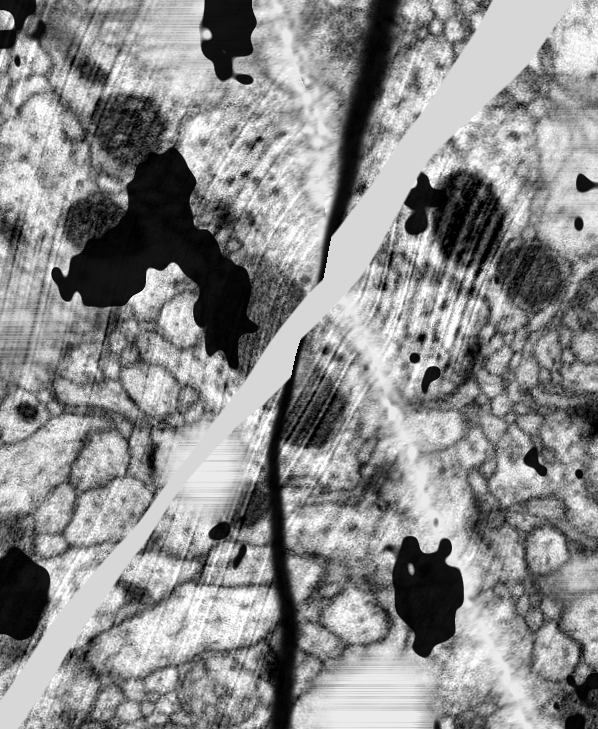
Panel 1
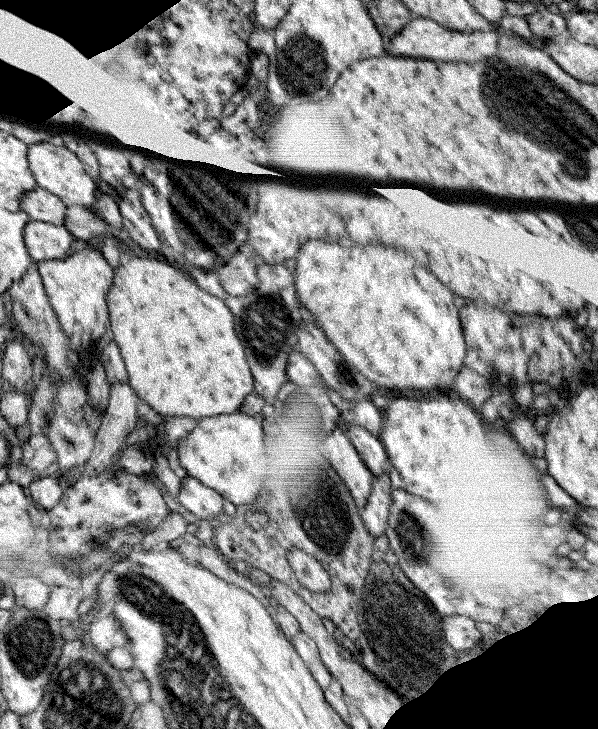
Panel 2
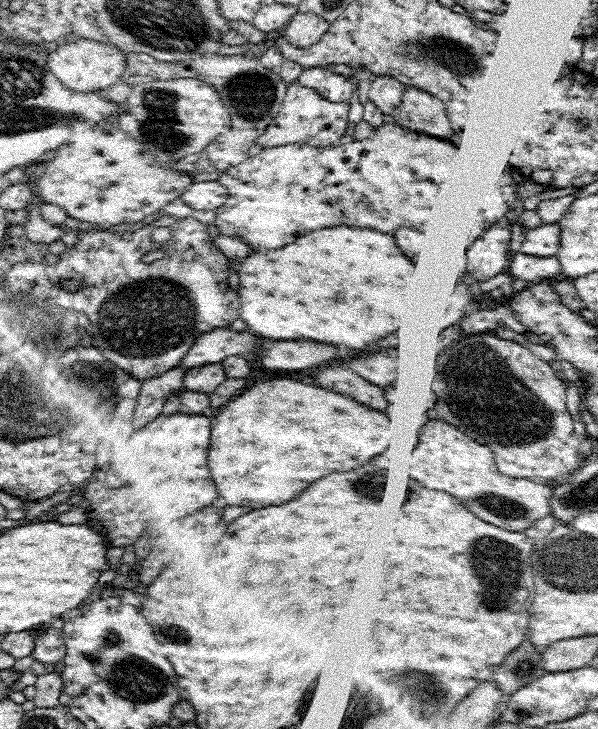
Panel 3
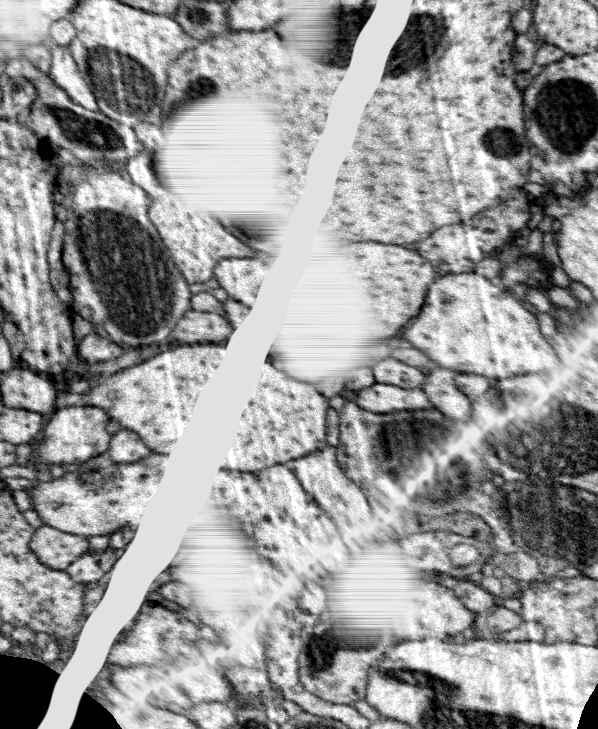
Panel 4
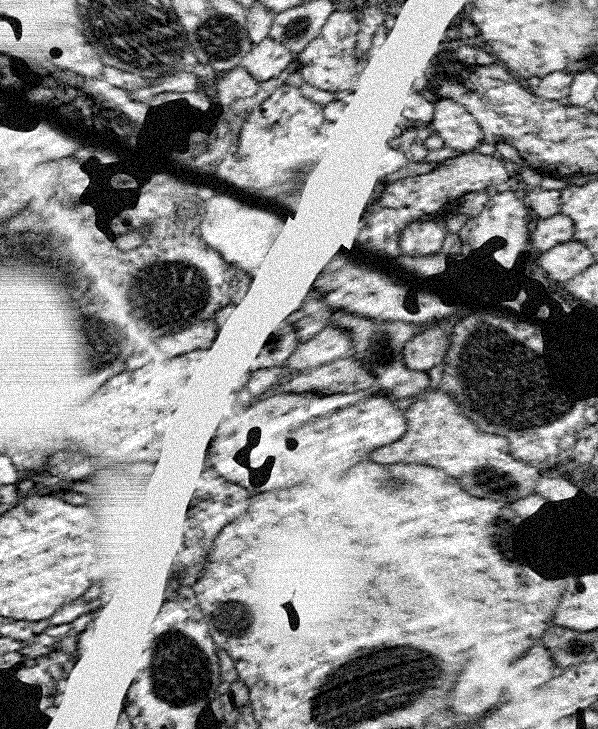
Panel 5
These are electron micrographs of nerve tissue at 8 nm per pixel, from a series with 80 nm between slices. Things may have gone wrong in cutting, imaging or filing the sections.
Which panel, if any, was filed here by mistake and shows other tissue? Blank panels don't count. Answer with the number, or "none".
1

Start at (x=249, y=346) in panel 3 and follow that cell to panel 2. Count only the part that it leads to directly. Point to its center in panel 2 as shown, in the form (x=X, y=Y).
(x=339, y=451)

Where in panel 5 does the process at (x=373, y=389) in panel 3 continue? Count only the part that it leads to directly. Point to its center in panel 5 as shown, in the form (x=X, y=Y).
(x=341, y=376)

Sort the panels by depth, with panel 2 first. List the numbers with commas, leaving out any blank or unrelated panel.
2, 5, 4, 3

